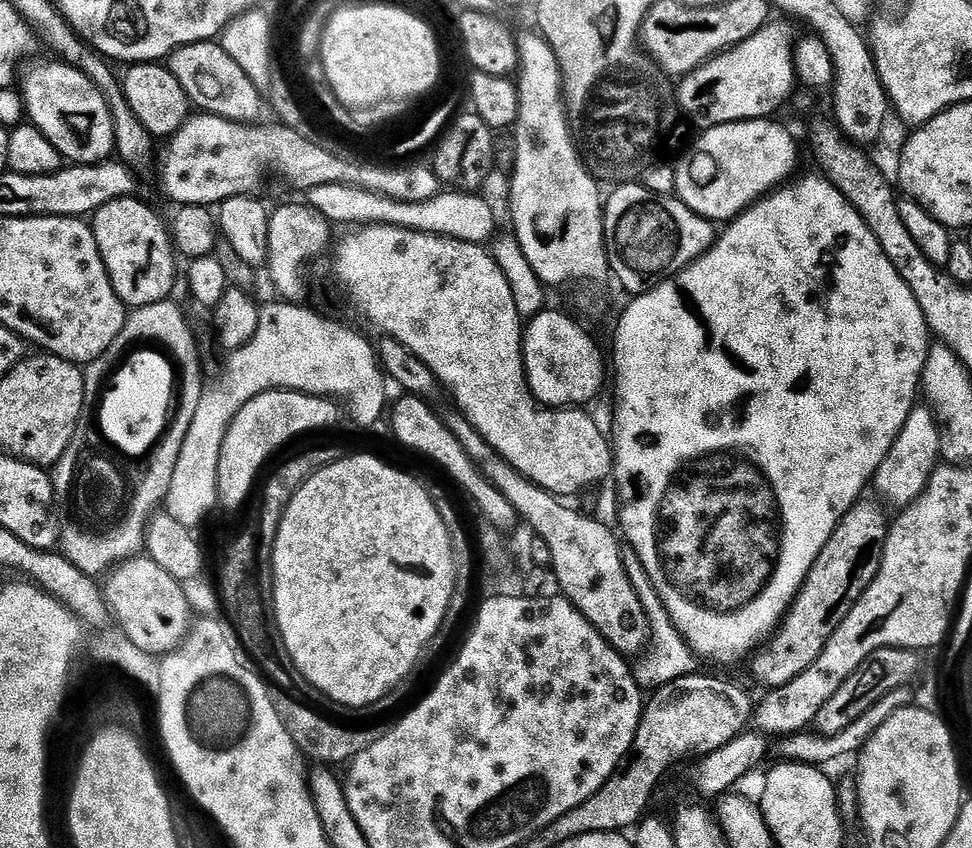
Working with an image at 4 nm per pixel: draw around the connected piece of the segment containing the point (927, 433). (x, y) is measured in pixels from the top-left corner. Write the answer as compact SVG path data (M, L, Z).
M913 407L912 412L906 418L894 446L886 454L882 466L874 477L874 485L884 496L889 496L899 506L907 505L917 500L928 487L928 479L936 471L941 463L940 454L940 425L935 411L931 407Z

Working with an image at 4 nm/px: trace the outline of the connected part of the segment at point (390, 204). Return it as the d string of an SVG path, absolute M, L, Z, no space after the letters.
M330 184L314 187L308 193L307 203L329 223L363 226L368 223L390 224L409 231L432 233L453 240L469 241L471 244L484 244L494 232L496 218L491 206L474 194L439 193L432 199L420 203L397 202L383 198L364 189L345 184Z

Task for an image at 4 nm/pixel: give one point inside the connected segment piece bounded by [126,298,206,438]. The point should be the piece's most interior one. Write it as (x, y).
(165, 321)

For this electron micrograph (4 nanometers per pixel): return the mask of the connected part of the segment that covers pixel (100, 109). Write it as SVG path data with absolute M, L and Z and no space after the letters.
M63 62L40 64L24 76L22 99L27 119L73 165L94 165L113 155L116 139L112 115L104 95L91 80L72 65Z

